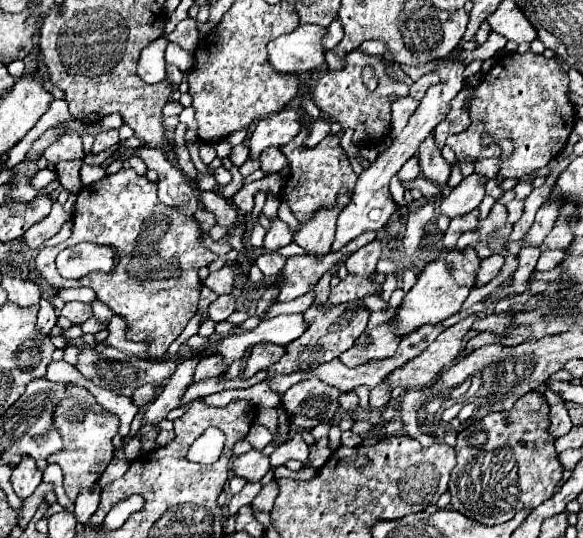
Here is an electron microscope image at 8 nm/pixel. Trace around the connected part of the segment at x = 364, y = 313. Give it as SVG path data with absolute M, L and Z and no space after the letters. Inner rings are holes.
M349 301L341 305L324 305L312 304L304 313L304 320L307 323L307 329L301 337L297 337L293 343L287 345L287 353L283 355L283 361L277 361L271 365L267 371L273 373L289 373L297 369L311 369L313 365L321 365L325 361L337 359L345 349L349 349L355 339L363 333L363 329L369 323L371 311L363 305L363 301Z

